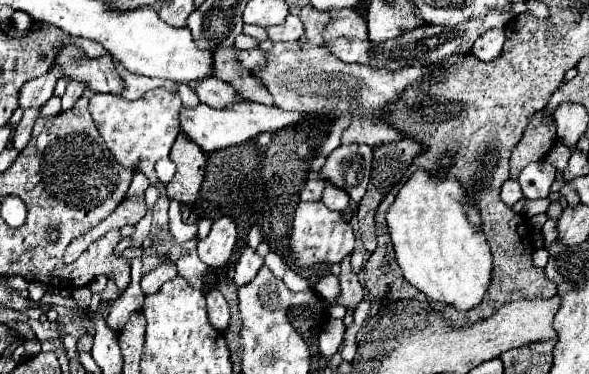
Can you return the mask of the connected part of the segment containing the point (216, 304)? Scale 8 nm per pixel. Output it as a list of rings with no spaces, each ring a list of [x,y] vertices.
[[[215,289],[207,293],[207,313],[209,313],[209,323],[215,329],[225,331],[225,327],[229,323],[229,305],[227,305],[225,297]]]

